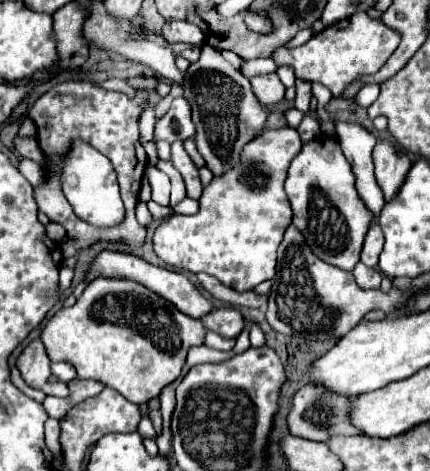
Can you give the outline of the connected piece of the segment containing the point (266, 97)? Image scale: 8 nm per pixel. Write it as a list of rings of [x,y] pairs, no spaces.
[[[276,72],[264,74],[264,76],[254,76],[250,82],[254,88],[254,94],[258,96],[258,100],[264,106],[278,104],[284,98],[286,88],[284,88],[284,84],[280,84],[280,78],[276,76]]]

